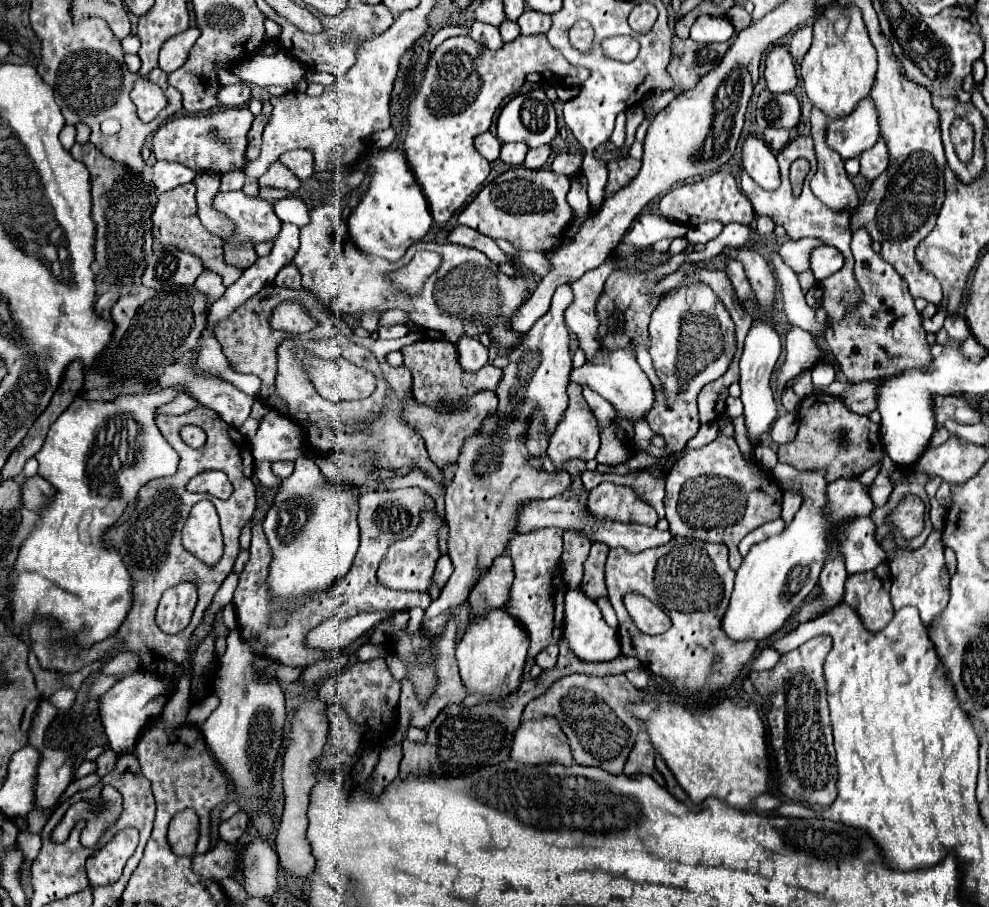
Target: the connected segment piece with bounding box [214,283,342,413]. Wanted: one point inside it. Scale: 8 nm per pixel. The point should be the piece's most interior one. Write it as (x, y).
(247, 339)

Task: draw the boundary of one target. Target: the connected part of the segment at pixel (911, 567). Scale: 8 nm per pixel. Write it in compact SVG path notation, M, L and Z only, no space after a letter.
M932 533L926 539L926 543L916 551L898 549L890 541L890 537L882 541L882 547L886 551L894 551L894 557L890 559L890 573L892 573L890 597L892 597L894 611L898 611L900 607L906 607L906 605L914 605L920 611L922 623L926 625L926 629L930 629L932 621L944 613L948 599L950 599L950 589L948 589L950 573L948 573L946 563L944 563L944 545L940 539L940 533Z

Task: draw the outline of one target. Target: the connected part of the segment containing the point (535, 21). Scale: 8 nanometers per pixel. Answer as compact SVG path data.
M526 9L520 17L518 17L518 25L522 29L524 35L536 35L536 33L546 33L550 29L550 15L548 13L540 13L540 11L532 11Z

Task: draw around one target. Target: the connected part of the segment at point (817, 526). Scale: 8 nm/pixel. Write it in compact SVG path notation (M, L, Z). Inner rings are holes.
M778 463L774 467L774 475L796 485L804 495L804 503L786 531L754 545L736 571L736 585L730 597L730 605L722 617L722 631L732 641L764 641L780 631L782 625L810 595L824 565L830 523L822 515L822 507L826 503L826 481L822 471L802 473L786 463Z

